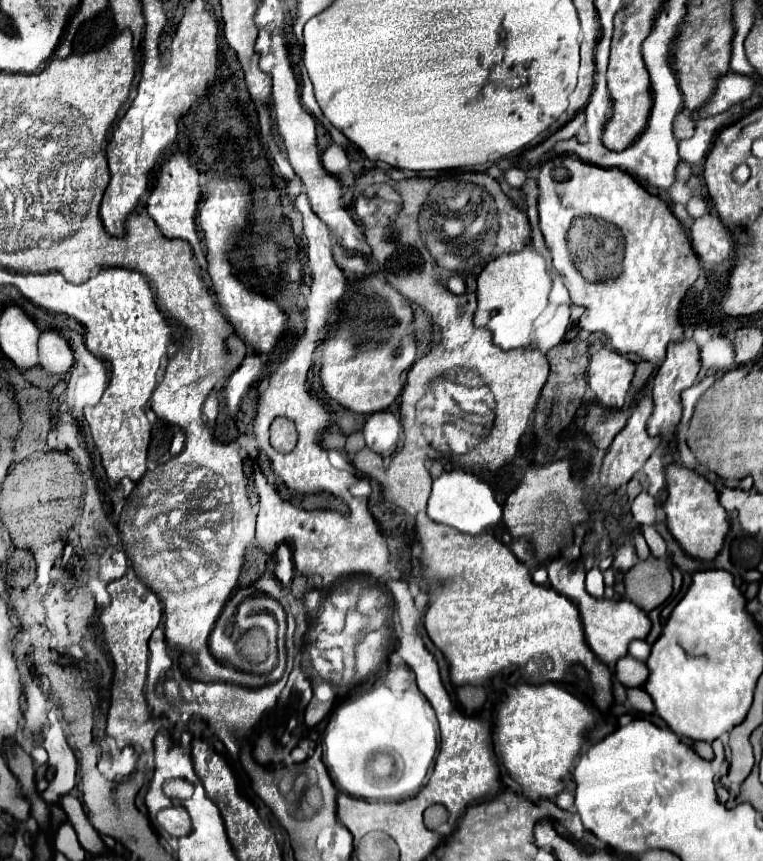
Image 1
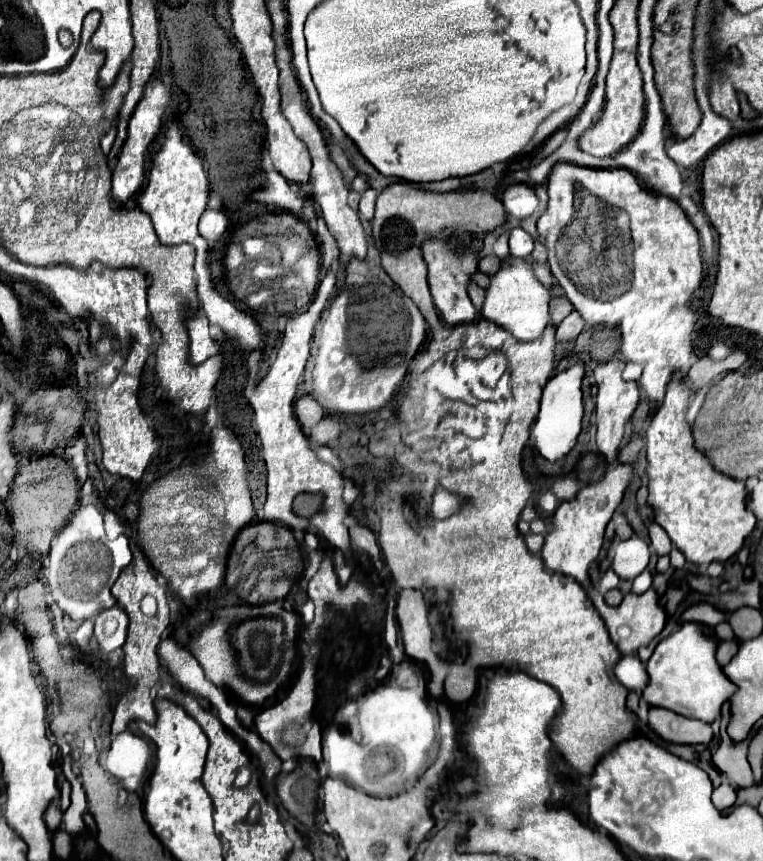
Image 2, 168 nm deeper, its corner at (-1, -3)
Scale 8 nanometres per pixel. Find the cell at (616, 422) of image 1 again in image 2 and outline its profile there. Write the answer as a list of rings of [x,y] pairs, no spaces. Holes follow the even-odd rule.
[[[636,434],[632,436],[632,440],[630,440],[630,444],[626,444],[624,448],[622,448],[622,456],[618,456],[618,462],[622,462],[622,464],[636,464],[638,462],[638,452],[640,452],[640,448],[642,448],[642,438],[638,438]]]

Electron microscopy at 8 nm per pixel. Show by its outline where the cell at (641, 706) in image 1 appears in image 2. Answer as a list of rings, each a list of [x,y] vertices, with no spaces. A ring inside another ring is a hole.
[[[650,708],[648,724],[666,742],[688,744],[688,746],[696,746],[696,744],[706,746],[712,740],[712,728],[708,722],[684,718],[676,712],[670,712],[664,708]]]

